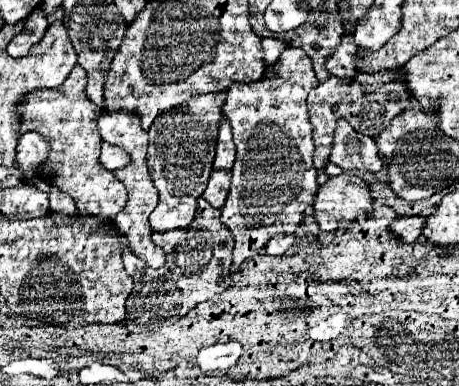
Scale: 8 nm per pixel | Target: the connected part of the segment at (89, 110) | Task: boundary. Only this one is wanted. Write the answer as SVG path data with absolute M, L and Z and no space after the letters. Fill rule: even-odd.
M76 65L74 71L70 73L70 77L60 87L36 89L36 91L26 93L24 105L18 111L20 113L20 133L36 131L48 139L48 145L50 145L48 159L36 171L36 175L40 179L66 191L74 199L80 215L98 215L98 217L114 219L116 213L122 211L126 205L126 189L98 161L102 139L100 139L96 121L98 121L102 109L98 109L86 97L84 89L86 89L86 71L80 65ZM94 183L100 189L98 203L82 197L82 191L86 191L86 185L94 185Z

